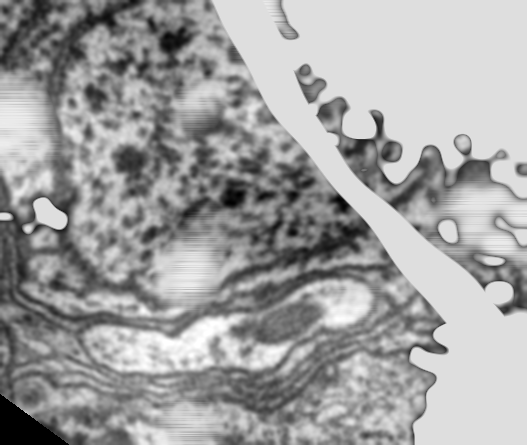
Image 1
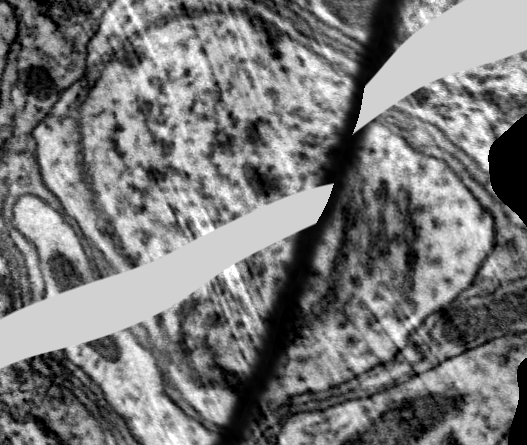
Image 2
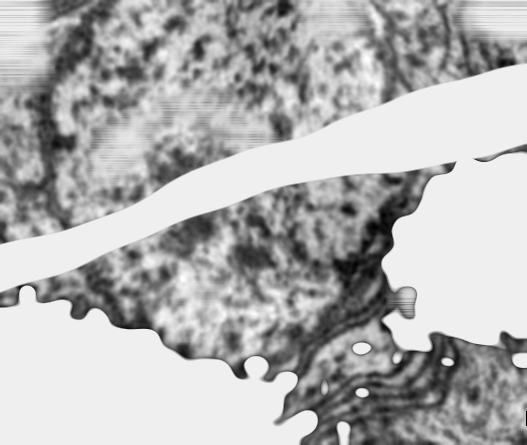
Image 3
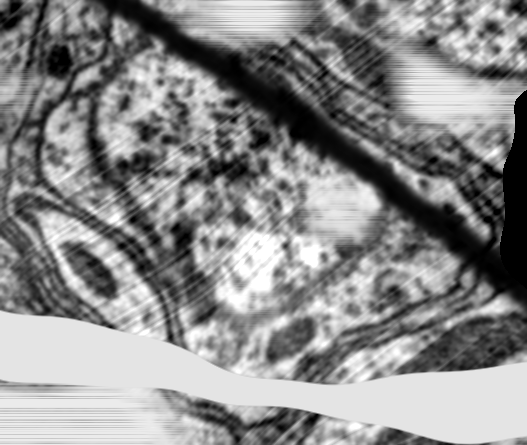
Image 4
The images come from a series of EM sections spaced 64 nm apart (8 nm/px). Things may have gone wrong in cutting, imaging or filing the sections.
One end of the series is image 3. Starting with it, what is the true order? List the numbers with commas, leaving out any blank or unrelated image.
3, 1, 2, 4

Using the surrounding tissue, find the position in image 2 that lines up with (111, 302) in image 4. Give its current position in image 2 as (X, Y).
(108, 364)

